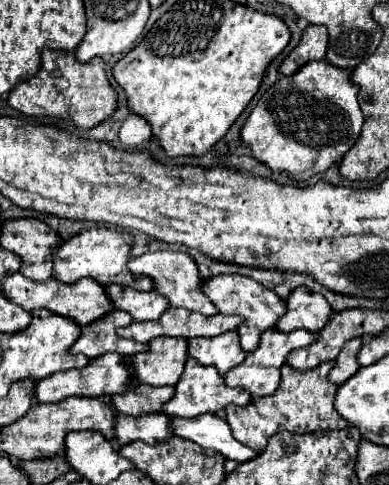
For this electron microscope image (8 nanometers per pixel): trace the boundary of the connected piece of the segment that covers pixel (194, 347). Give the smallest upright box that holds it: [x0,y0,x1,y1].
[189,331,247,375]

